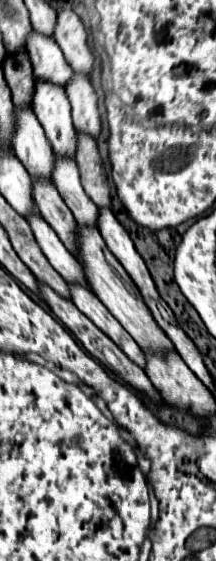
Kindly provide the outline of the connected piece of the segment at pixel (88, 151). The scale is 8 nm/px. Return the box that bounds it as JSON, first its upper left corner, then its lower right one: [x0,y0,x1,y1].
[73,131,111,207]

